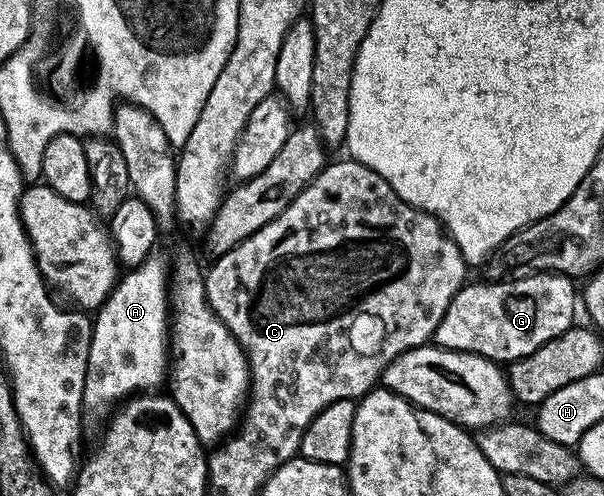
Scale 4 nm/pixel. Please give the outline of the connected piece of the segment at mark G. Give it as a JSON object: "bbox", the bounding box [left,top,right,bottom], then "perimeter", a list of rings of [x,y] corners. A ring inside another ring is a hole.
{"bbox":[433,272,576,362],"perimeter":[[[537,272],[522,280],[499,280],[497,282],[467,283],[452,298],[448,310],[434,330],[433,343],[440,348],[471,352],[495,362],[513,362],[532,354],[544,342],[562,336],[575,323],[574,300],[576,304],[575,281],[558,272]]]}

